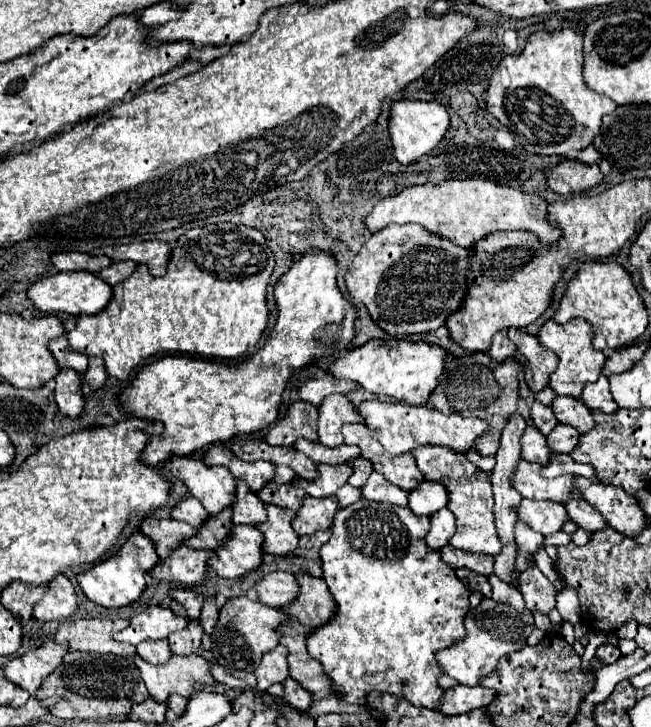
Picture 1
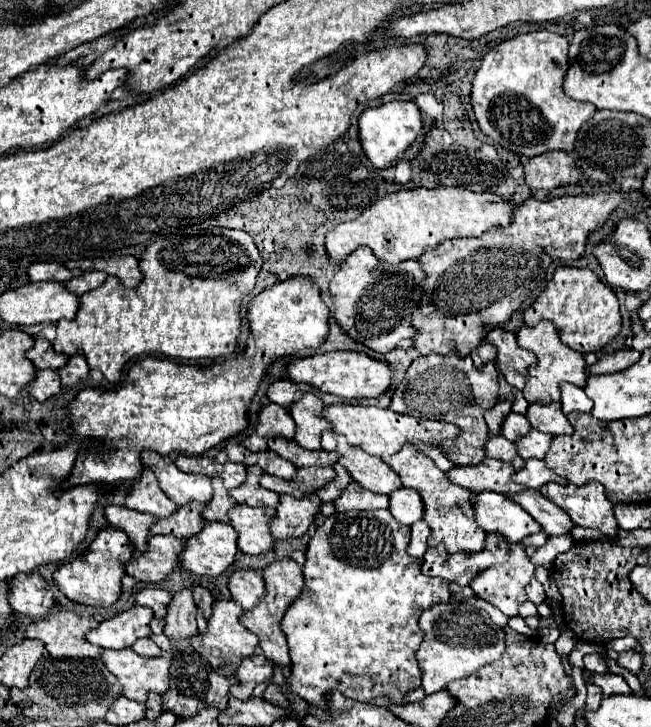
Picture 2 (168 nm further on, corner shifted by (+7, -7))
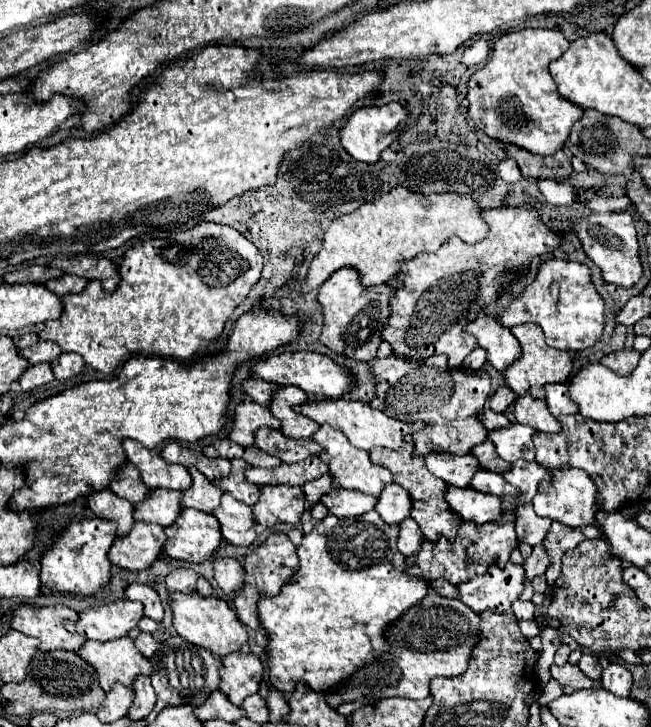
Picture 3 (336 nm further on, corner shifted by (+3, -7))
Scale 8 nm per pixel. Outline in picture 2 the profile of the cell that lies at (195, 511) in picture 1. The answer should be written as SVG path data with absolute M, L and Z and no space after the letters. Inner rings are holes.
M147 468L129 486L127 496L125 496L125 506L139 512L149 512L155 518L167 518L177 508L177 504L171 502L165 496L165 492L159 488L155 474Z

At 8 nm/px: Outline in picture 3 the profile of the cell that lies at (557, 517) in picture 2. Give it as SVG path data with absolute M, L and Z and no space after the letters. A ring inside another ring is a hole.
M481 470L481 474L475 474L473 478L473 488L485 492L485 494L493 494L499 498L505 496L515 496L519 490L515 490L513 486L509 486L509 482L505 482L505 478L497 472L489 472L489 470Z

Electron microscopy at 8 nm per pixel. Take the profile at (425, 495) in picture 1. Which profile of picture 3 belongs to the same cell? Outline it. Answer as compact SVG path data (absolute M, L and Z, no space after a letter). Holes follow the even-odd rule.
M391 484L385 486L385 490L381 492L375 510L381 514L381 518L387 524L399 524L405 518L409 518L411 508L413 508L413 500L409 492L399 484Z

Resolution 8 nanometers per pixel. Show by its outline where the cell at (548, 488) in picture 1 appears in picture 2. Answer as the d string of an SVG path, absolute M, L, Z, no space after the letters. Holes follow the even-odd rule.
M485 458L485 462L479 462L477 466L455 466L453 470L445 472L449 482L463 486L473 492L505 492L515 494L519 490L525 490L525 486L515 484L511 480L511 474L515 472L509 462L501 462L495 458Z

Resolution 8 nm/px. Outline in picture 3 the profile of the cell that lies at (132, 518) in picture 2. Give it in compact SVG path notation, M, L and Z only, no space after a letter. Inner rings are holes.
M101 490L97 494L91 494L87 500L87 506L101 518L117 522L117 536L129 534L129 530L135 524L133 518L133 504L125 502L123 498L117 498L111 490Z

